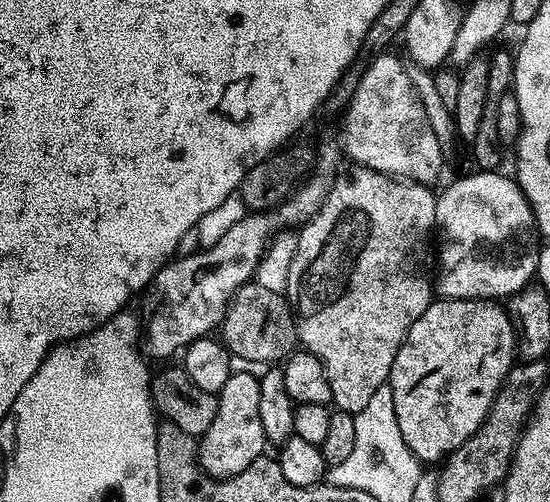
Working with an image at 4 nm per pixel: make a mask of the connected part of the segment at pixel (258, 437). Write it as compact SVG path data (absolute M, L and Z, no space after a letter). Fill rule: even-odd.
M232 372L225 387L217 394L217 415L198 442L198 464L212 477L225 478L245 471L257 458L264 456L269 442L261 425L261 387L259 378L249 373Z

